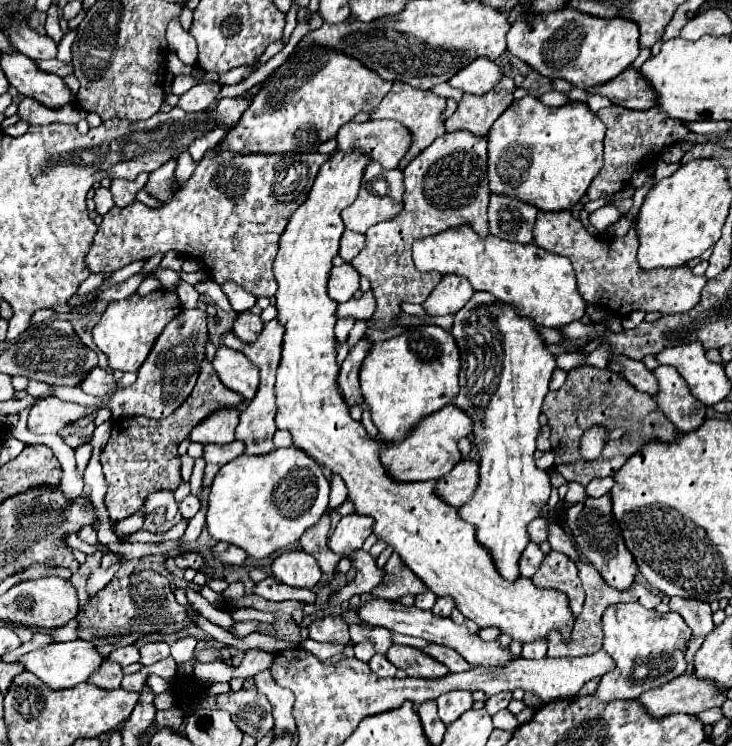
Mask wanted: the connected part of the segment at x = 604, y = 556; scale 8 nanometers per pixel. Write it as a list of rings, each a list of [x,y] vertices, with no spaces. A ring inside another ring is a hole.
[[[605,494],[601,498],[585,498],[583,502],[577,502],[567,508],[567,524],[571,528],[571,534],[577,542],[577,548],[581,554],[595,566],[595,570],[603,576],[603,580],[617,588],[617,590],[627,590],[637,574],[637,564],[633,560],[633,554],[627,550],[621,528],[617,520],[613,518],[611,510],[611,496]]]

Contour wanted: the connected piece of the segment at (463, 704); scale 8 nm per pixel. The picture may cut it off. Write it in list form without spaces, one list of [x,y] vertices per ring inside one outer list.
[[[453,690],[453,692],[437,698],[439,716],[445,726],[449,726],[453,720],[457,720],[463,712],[471,710],[471,706],[473,706],[471,692],[463,692],[463,690]]]

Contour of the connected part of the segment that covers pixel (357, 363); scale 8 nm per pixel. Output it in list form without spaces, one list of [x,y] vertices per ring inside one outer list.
[[[359,340],[355,344],[355,348],[351,348],[349,356],[345,358],[345,362],[341,366],[339,388],[349,406],[359,404],[361,408],[365,408],[365,400],[361,400],[361,388],[359,388],[359,368],[361,368],[361,362],[367,356],[369,348],[371,348],[371,344],[367,340]]]

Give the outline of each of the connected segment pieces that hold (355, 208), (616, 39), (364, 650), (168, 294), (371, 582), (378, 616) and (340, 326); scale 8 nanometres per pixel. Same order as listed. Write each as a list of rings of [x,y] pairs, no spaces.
[[[371,162],[361,180],[361,190],[359,190],[357,200],[351,206],[343,208],[341,218],[345,222],[345,228],[365,234],[373,224],[379,224],[383,220],[391,220],[393,216],[397,216],[401,208],[403,208],[403,172],[397,168],[385,170],[381,168],[381,164]]]
[[[561,8],[545,16],[525,16],[525,20],[515,22],[507,34],[507,50],[543,76],[551,80],[563,78],[587,90],[613,80],[633,64],[639,56],[639,28],[635,22],[623,18],[599,20],[577,10]]]
[[[365,640],[354,646],[355,657],[363,662],[368,663],[376,653],[371,640]]]
[[[157,290],[147,296],[133,294],[125,300],[109,304],[99,324],[93,328],[93,342],[109,358],[111,370],[137,372],[149,356],[157,336],[163,332],[169,320],[177,318],[177,312],[181,312],[181,302],[179,296],[171,290]]]
[[[359,550],[359,552],[353,552],[353,556],[349,556],[349,560],[353,562],[355,566],[355,580],[349,582],[345,586],[345,590],[341,590],[337,596],[331,598],[331,606],[341,606],[345,600],[349,600],[351,596],[355,594],[365,594],[365,592],[371,592],[375,586],[379,586],[385,578],[385,570],[377,566],[375,558],[365,552],[365,550]]]
[[[383,598],[371,600],[367,606],[363,606],[359,610],[359,618],[367,624],[375,624],[375,626],[383,626],[387,630],[399,632],[399,634],[407,634],[407,636],[419,636],[427,642],[433,644],[443,644],[449,646],[453,650],[457,650],[471,666],[505,666],[509,664],[515,656],[511,654],[509,648],[503,648],[499,644],[499,640],[493,642],[485,642],[479,638],[479,634],[469,632],[467,626],[459,626],[455,624],[451,618],[443,618],[443,616],[433,616],[431,610],[419,610],[415,606],[403,606],[399,602],[389,602]]]
[[[343,318],[343,320],[339,320],[337,324],[335,324],[335,336],[337,336],[337,350],[339,350],[339,346],[347,340],[347,334],[349,334],[349,330],[353,328],[353,324],[355,324],[355,320],[353,318]]]

